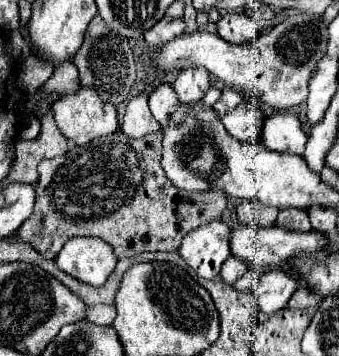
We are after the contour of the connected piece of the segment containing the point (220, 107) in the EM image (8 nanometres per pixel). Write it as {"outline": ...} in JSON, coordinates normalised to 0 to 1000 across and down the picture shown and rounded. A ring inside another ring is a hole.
{"outline":[[[661,247],[661,253],[655,253],[649,281],[631,292],[631,309],[637,309],[637,315],[655,326],[655,320],[667,320],[667,315],[690,309],[690,303],[696,303],[708,287],[714,287],[714,275],[708,275],[708,264],[702,264],[696,253]]]}

